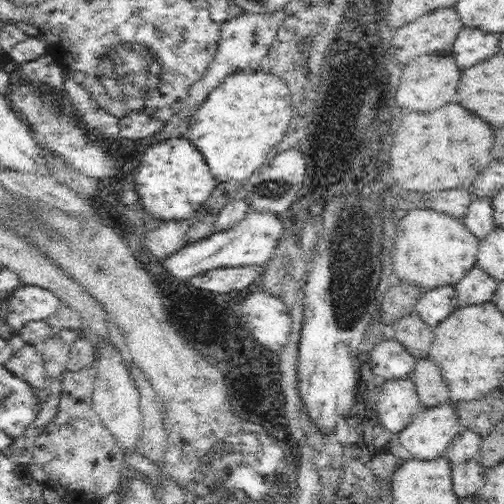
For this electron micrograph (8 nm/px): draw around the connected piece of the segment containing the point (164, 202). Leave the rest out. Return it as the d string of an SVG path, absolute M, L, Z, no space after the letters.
M186 135L153 137L142 148L144 152L135 181L144 208L162 219L175 220L193 216L217 183L202 151Z

